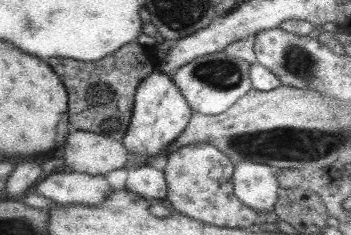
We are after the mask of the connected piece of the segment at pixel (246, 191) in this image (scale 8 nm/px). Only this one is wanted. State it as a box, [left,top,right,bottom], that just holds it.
[234,160,280,210]

